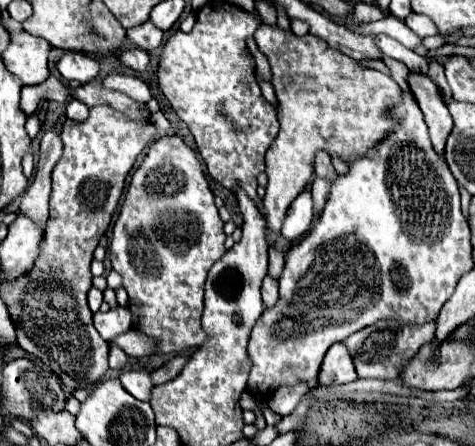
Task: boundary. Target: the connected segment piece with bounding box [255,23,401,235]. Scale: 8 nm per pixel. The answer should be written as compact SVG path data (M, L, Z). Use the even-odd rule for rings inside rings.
M261 23L261 27L257 27L255 31L255 43L271 65L271 85L275 89L277 119L281 125L279 135L265 157L269 185L267 195L263 199L267 211L267 227L275 235L279 235L289 205L301 191L305 191L305 187L313 179L315 153L327 151L329 157L339 157L345 163L363 157L369 147L375 147L381 139L385 139L385 135L389 135L389 131L393 131L395 119L391 115L391 107L401 101L401 87L391 77L359 65L355 59L341 55L341 51L333 51L323 39L317 39L309 33L305 37L297 37L277 25Z

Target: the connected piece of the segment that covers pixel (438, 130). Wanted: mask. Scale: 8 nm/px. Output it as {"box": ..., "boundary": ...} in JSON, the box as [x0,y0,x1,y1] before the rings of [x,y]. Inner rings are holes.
{"box":[409,73,453,157],"boundary":[[[409,73],[409,85],[411,85],[415,101],[419,103],[421,111],[425,115],[425,123],[429,127],[433,149],[443,157],[445,141],[447,141],[451,127],[453,127],[453,119],[449,115],[449,109],[441,101],[437,85],[427,75]]]}

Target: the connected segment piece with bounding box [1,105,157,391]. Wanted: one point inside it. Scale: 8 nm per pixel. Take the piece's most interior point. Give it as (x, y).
(49, 308)

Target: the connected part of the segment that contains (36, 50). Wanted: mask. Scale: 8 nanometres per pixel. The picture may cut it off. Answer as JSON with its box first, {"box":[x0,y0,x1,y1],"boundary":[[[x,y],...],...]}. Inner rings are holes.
{"box":[3,31,53,85],"boundary":[[[27,31],[11,33],[11,45],[3,53],[5,67],[17,75],[25,85],[43,83],[49,77],[47,57],[53,45],[47,39],[35,37]]]}

